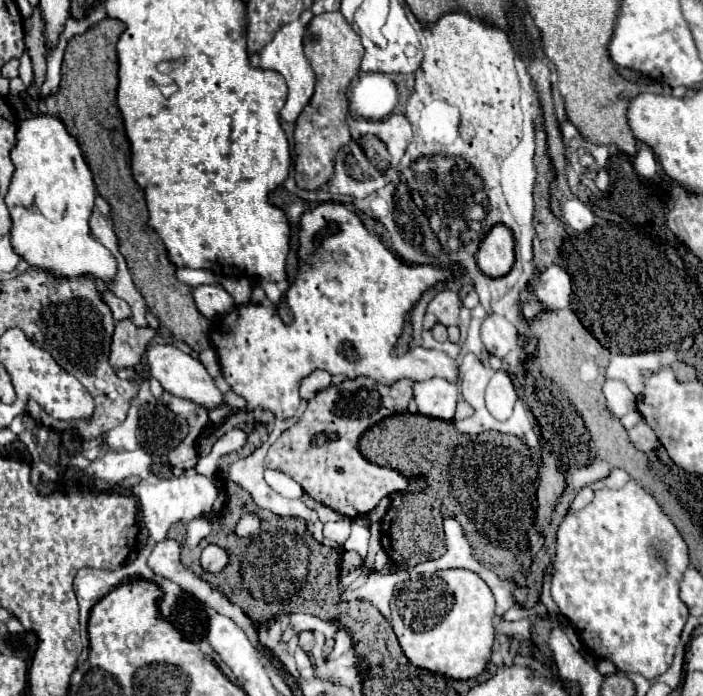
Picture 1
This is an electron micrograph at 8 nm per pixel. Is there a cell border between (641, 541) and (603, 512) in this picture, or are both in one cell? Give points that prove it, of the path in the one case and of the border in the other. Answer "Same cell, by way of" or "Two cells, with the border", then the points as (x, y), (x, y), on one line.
Same cell, by way of (625, 520)

